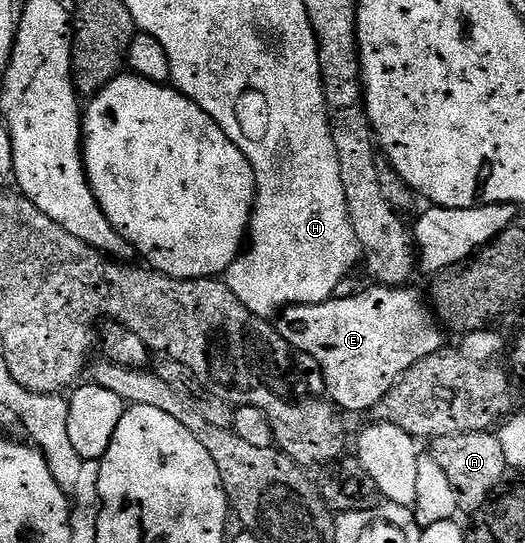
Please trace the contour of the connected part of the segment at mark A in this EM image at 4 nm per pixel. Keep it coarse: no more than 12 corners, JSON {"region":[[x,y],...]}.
{"region":[[493,431],[441,436],[429,455],[463,513],[508,472]]}

